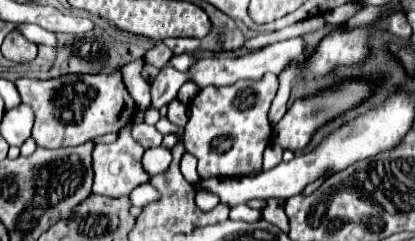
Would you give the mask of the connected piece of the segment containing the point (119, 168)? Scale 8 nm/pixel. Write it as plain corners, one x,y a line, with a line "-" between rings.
137,111
131,125
125,125
125,129
119,129
119,137
115,143
95,145
95,149
93,149
93,171
95,171
93,193
105,195
105,197
125,197
135,187
151,181
151,175
141,165
141,157
143,157
145,149
131,137
131,127
137,123
143,123
143,119
145,119
145,111

